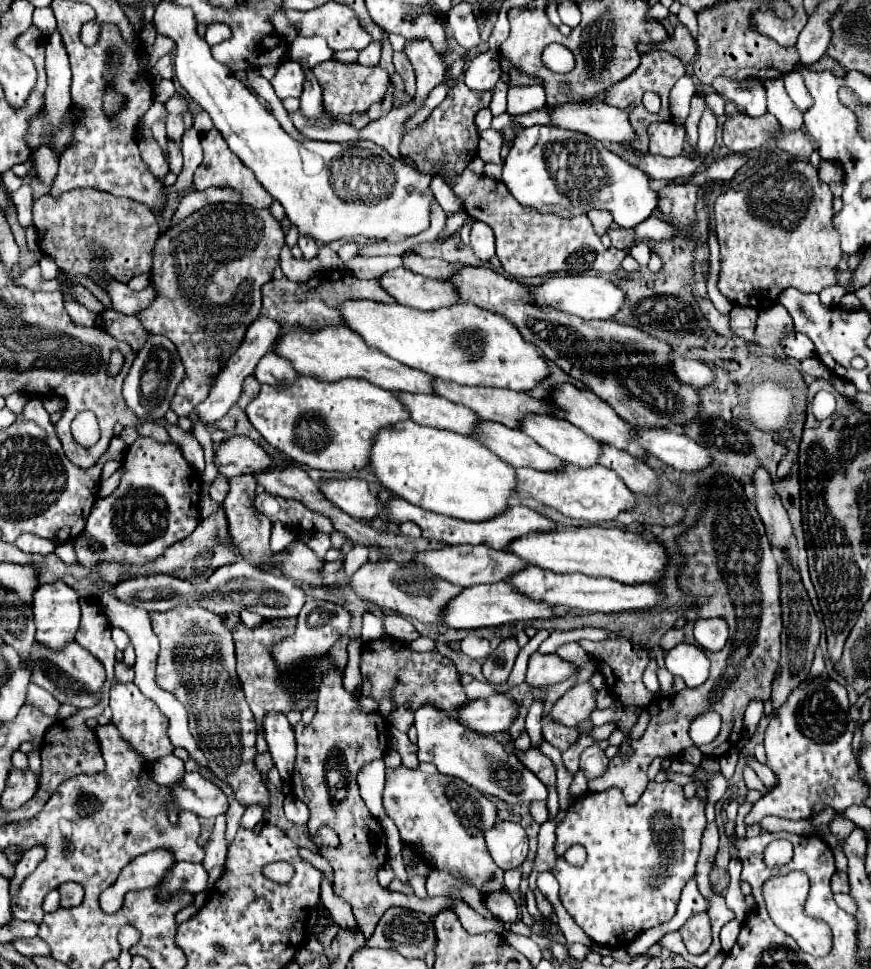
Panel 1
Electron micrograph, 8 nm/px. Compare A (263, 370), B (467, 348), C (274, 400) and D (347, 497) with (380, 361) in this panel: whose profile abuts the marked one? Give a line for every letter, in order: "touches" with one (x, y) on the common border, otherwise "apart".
A: touches (287, 360)
B: touches (387, 354)
C: touches (350, 377)
D: apart

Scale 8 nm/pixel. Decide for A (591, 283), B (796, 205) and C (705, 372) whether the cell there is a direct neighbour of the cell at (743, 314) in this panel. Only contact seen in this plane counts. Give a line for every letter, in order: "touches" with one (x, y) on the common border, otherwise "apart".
A: apart
B: touches (747, 305)
C: apart

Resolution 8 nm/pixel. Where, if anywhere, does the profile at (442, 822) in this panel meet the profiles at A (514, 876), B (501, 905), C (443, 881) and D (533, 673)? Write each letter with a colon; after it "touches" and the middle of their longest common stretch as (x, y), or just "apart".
A: touches (503, 880)
B: touches (492, 891)
C: touches (441, 869)
D: apart

